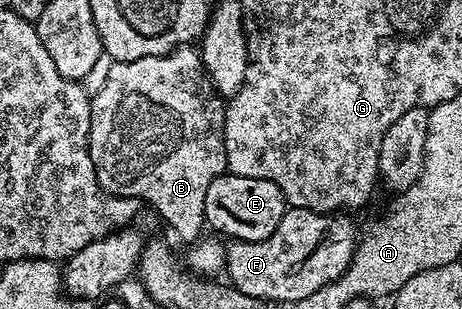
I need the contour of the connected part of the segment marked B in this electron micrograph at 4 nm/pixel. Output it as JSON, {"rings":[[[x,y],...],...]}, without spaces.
{"rings":[[[180,45],[160,57],[114,62],[104,87],[91,98],[87,150],[101,187],[115,197],[138,197],[146,204],[148,201],[167,220],[168,227],[179,232],[183,243],[199,240],[205,229],[205,191],[209,191],[213,179],[228,172],[223,142],[224,112],[224,98],[211,86],[198,48]]]}

